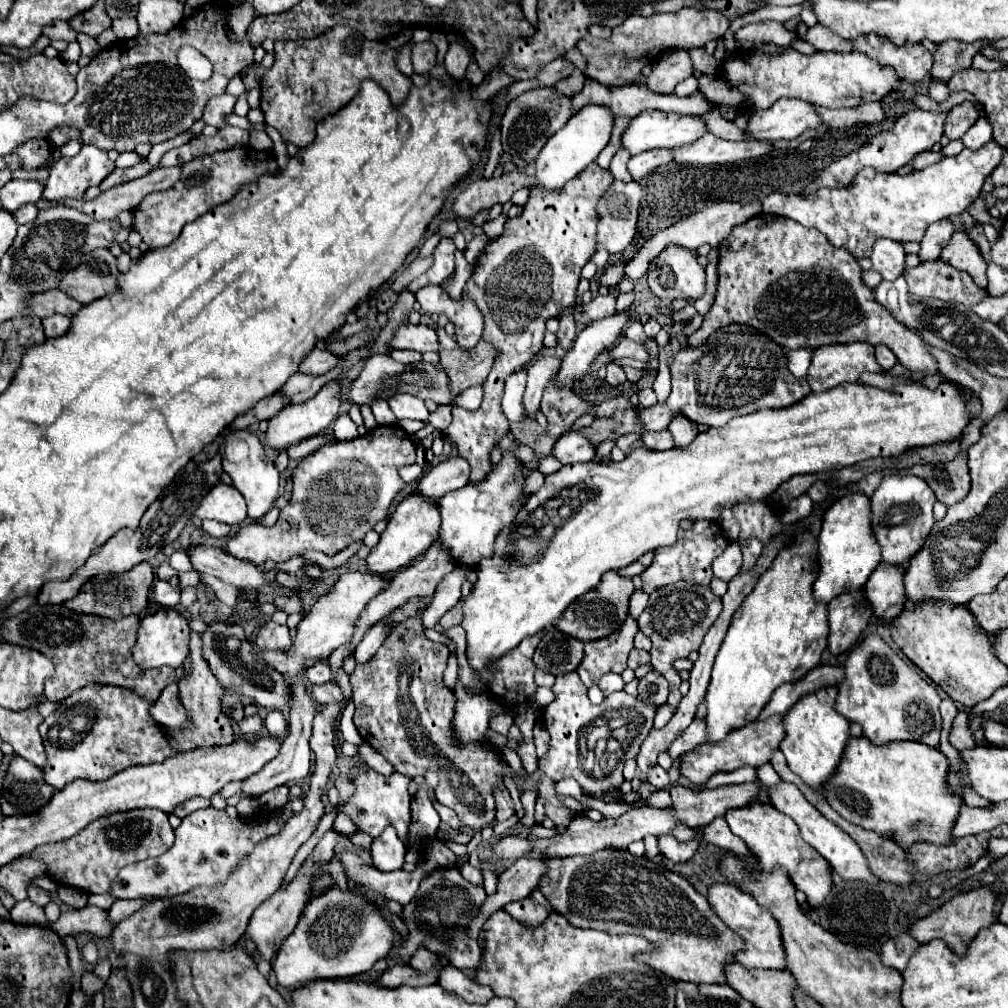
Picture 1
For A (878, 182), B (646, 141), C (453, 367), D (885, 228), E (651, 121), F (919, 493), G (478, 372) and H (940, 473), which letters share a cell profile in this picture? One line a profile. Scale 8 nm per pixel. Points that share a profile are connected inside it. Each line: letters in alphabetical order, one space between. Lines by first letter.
A D
B E
C G
F
H

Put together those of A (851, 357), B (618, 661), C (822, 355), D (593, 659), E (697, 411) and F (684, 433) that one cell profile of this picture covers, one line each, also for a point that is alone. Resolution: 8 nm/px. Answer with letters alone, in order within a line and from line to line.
A C
B D
E
F

